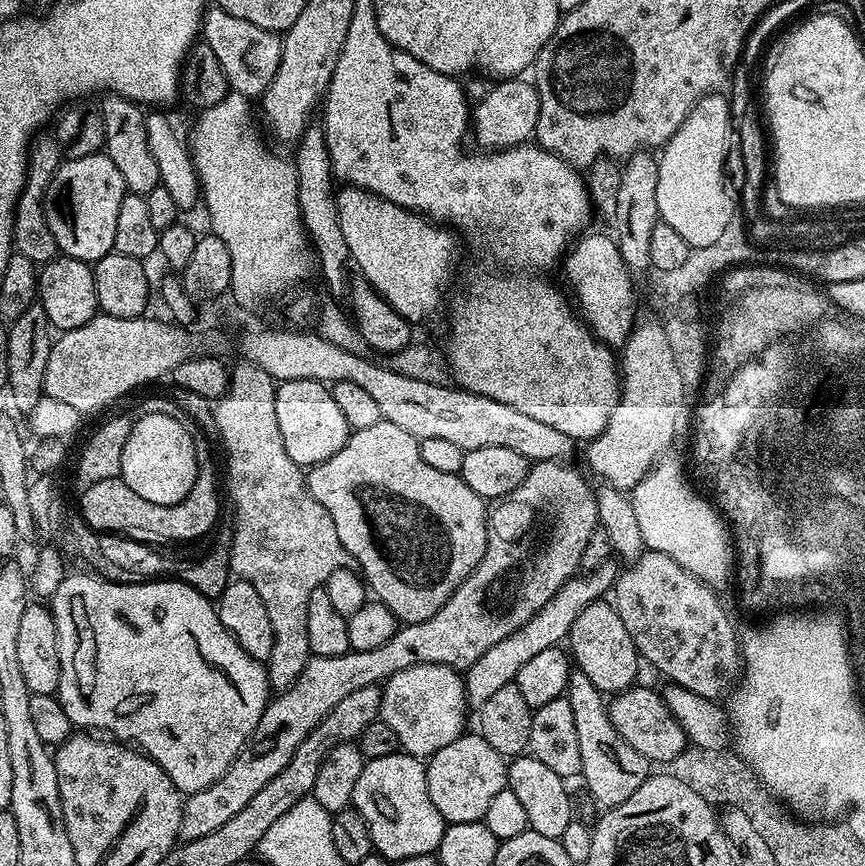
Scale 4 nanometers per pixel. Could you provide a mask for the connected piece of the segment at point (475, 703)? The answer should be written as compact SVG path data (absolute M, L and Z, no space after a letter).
M607 562L598 566L593 572L573 576L560 587L558 594L554 594L554 598L550 598L550 602L546 602L546 606L542 606L542 610L538 610L538 614L534 614L534 618L530 618L530 622L526 622L526 626L502 638L498 646L492 646L490 650L486 650L486 654L482 654L478 662L474 662L466 669L463 673L464 693L468 699L469 709L478 710L486 706L486 701L495 692L502 690L502 686L515 681L518 670L522 670L522 666L526 666L530 658L542 654L542 650L550 650L561 642L567 641L568 631L574 626L574 618L578 618L578 614L582 614L586 606L590 606L595 600L607 597L613 591L618 577L618 568L615 568L613 564Z

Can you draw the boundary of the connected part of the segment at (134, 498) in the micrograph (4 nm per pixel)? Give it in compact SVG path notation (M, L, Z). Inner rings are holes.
M119 478L99 480L87 485L80 496L80 517L96 534L119 534L137 542L147 542L152 546L164 543L168 546L179 545L176 536L184 536L188 541L188 507L186 502L177 504L155 504L146 502L139 494L134 494L130 486Z

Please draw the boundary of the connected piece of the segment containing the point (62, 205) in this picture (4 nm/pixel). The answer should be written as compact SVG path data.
M92 152L89 156L65 159L60 169L52 176L50 186L46 190L44 199L44 213L46 226L50 226L50 234L54 234L57 249L63 255L79 260L95 262L114 249L114 229L118 223L118 210L122 207L122 198L126 189L122 182L122 174L118 174L118 166L110 162L110 158L103 152Z

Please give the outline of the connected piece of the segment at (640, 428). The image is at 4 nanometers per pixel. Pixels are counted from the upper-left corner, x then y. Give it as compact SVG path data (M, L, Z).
M644 320L632 329L618 356L620 378L620 403L614 406L606 430L595 440L587 441L588 460L600 471L600 476L613 488L631 490L636 483L651 472L652 465L665 455L676 436L676 427L682 422L677 411L680 404L680 378L673 368L672 355L664 339L660 320Z

